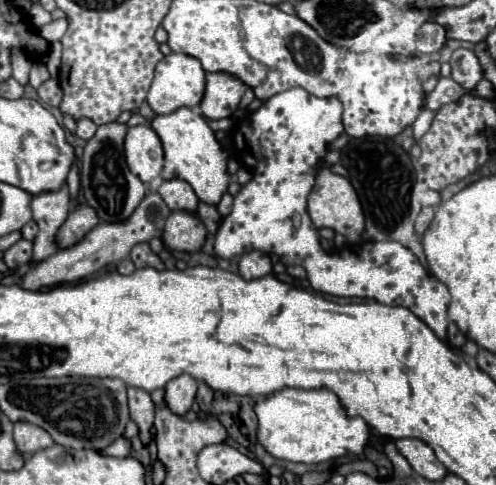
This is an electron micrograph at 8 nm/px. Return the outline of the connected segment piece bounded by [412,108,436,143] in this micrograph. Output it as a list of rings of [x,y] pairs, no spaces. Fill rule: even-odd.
[[[423,108],[420,115],[416,119],[412,126],[413,135],[415,141],[418,143],[420,139],[427,133],[430,129],[433,117],[435,117],[435,111],[431,111],[427,108]]]

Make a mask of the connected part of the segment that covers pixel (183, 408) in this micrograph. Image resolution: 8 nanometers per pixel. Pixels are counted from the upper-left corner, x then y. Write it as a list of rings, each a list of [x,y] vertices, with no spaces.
[[[179,375],[165,385],[165,403],[177,415],[185,415],[195,399],[197,393],[197,379],[189,375]]]

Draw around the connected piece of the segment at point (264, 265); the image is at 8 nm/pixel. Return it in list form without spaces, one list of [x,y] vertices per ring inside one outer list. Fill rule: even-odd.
[[[251,251],[239,259],[239,275],[245,279],[257,279],[271,273],[271,257],[263,251]]]

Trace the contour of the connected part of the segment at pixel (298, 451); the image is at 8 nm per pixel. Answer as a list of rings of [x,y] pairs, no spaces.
[[[283,389],[255,403],[259,419],[257,441],[277,459],[295,463],[323,463],[365,451],[371,429],[363,417],[347,417],[339,397],[329,389]]]

